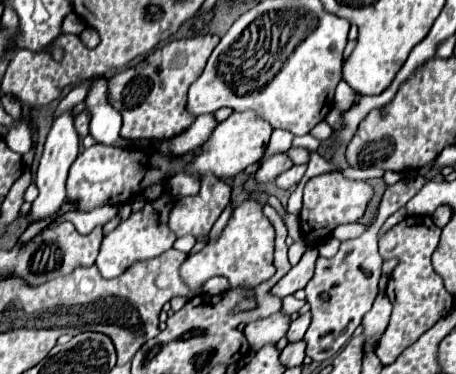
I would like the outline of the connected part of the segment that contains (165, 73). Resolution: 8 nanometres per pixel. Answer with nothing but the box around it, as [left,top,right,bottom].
[112,34,220,138]

